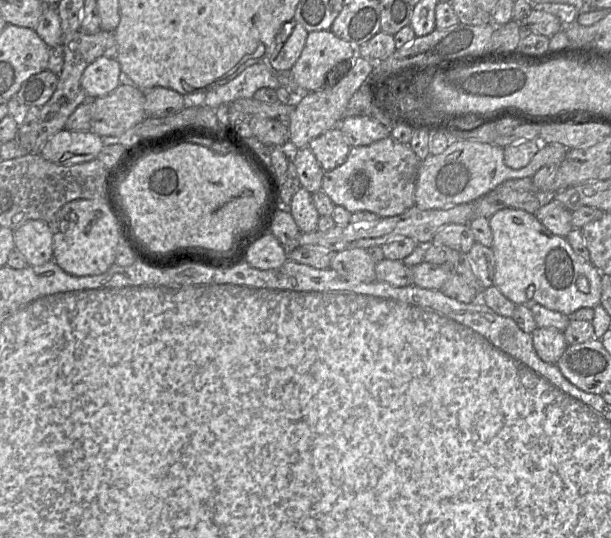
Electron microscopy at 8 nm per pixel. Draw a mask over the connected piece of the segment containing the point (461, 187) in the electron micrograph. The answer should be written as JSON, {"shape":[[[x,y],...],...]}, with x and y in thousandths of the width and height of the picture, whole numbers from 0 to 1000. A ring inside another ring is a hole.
{"shape":[[[777,260],[738,264],[727,283],[717,288],[702,286],[689,299],[678,357],[678,381],[689,390],[704,390],[774,375],[833,333],[871,331],[894,305],[918,305],[928,283],[930,275],[917,266],[885,268],[885,275],[863,309],[841,316],[827,305],[825,277],[820,271]]]}

